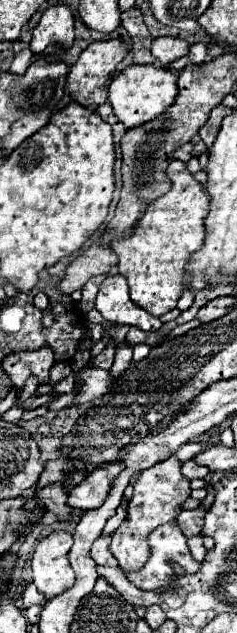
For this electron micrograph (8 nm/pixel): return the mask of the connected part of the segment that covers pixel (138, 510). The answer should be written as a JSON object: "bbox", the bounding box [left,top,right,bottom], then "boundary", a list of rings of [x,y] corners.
{"bbox":[109,455,189,571],"boundary":[[[175,455],[161,463],[155,463],[155,467],[149,467],[139,475],[135,483],[135,493],[127,505],[127,517],[121,527],[111,535],[109,543],[109,551],[115,555],[123,571],[141,569],[147,563],[151,555],[151,549],[147,547],[147,535],[159,525],[177,519],[177,515],[181,513],[181,505],[185,503],[185,499],[189,499],[189,493],[189,481],[181,475],[181,461]]]}

